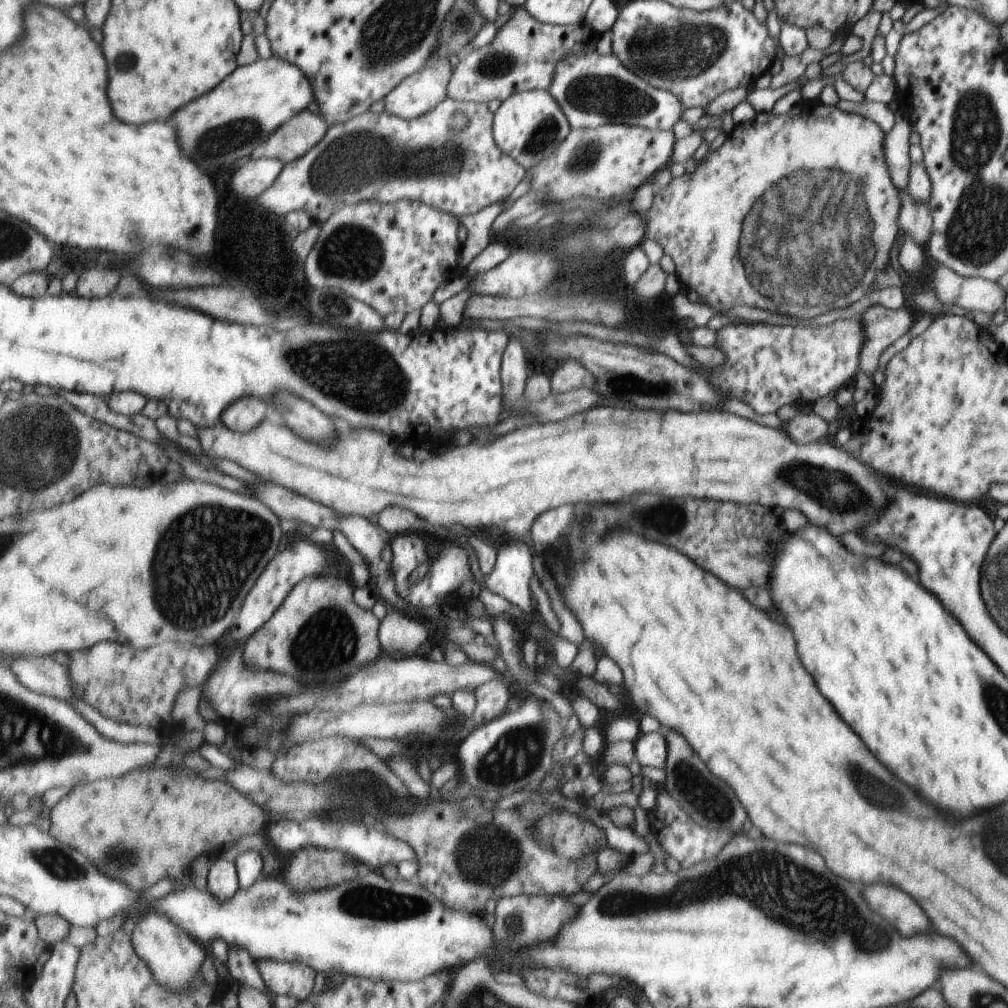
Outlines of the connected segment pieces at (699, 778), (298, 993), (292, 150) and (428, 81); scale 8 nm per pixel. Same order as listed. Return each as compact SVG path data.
M666 734L667 759L664 768L664 789L674 800L678 801L682 810L696 823L707 829L726 830L726 832L740 832L746 822L746 812L738 798L732 794L728 784L716 778L706 764L692 752L688 742L676 734Z
M262 959L256 962L263 974L270 995L285 994L295 996L301 1002L310 998L316 988L318 971L304 963L278 962Z
M306 109L285 122L275 134L272 133L263 145L253 152L252 158L277 157L286 165L293 163L325 140L330 128L324 117Z
M448 57L430 62L424 70L410 76L386 98L386 110L405 119L428 114L450 98L449 86L455 72Z

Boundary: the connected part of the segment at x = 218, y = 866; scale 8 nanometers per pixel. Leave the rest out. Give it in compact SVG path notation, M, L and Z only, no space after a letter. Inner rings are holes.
M228 858L214 859L214 865L208 876L209 891L223 905L229 903L241 889L241 880L237 861L230 862Z

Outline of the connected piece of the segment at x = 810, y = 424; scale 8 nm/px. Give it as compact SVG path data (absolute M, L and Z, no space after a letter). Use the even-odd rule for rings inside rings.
M798 414L793 419L787 420L780 429L790 438L800 444L815 443L822 436L828 435L828 424L814 414Z

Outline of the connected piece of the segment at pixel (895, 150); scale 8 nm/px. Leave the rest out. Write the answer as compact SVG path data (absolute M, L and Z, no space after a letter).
M900 111L895 114L896 120L893 129L886 139L887 164L890 168L890 176L898 189L907 192L909 186L909 172L912 164L909 155L909 136L914 128L904 120Z

